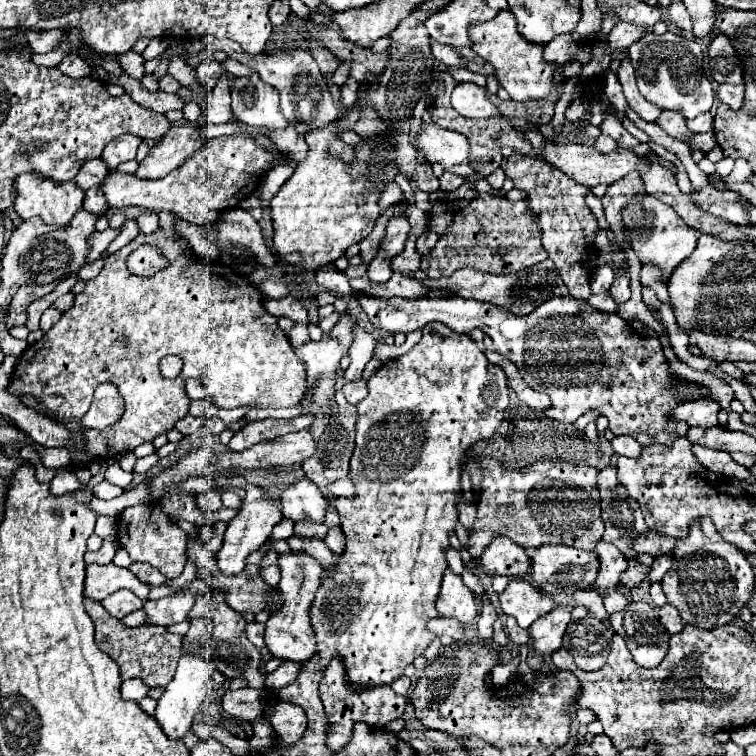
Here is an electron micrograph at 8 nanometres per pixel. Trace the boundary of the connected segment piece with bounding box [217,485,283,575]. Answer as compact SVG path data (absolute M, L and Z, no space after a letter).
M249 485L245 489L245 497L243 497L243 507L239 509L239 513L227 523L227 531L223 535L223 547L217 553L219 559L219 569L223 575L239 575L245 569L245 557L253 551L257 551L269 537L271 537L271 529L281 521L283 513L281 513L281 503L277 497L271 497L267 491L263 491L257 485Z

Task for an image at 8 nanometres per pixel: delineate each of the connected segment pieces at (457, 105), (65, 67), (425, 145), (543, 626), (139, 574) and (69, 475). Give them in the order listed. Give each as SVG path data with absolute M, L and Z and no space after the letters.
M459 83L453 89L451 105L459 115L465 117L493 117L497 115L495 105L487 97L487 89L477 87L475 83Z
M67 55L65 59L61 59L61 63L57 65L57 69L59 69L63 75L71 77L71 79L89 77L89 75L93 73L91 67L89 67L81 57L77 57L77 55Z
M421 123L415 147L431 165L439 163L445 171L457 175L475 175L473 167L467 161L469 141L465 139L465 135L441 129L435 123Z
M557 605L553 611L549 611L549 615L543 615L531 625L529 631L539 659L549 657L561 647L563 633L567 629L567 623L571 621L571 609L571 605Z
M133 563L133 565L129 567L129 571L131 571L139 581L143 581L143 583L147 583L147 585L159 587L159 585L165 585L165 583L167 583L167 579L165 579L155 567L151 567L149 563Z
M65 468L58 470L57 475L50 483L50 491L55 496L61 496L83 489L85 486L86 484L79 482L73 470Z

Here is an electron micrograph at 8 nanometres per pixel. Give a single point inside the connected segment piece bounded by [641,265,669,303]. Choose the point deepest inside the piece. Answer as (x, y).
(650, 274)

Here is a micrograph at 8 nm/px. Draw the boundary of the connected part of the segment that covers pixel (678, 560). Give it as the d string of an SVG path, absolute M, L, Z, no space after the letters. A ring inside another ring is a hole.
M693 521L693 527L689 527L691 537L705 537L701 539L677 539L671 555L673 565L665 573L661 585L663 593L667 597L667 603L677 607L681 619L685 625L711 629L725 623L731 623L739 609L747 605L751 591L755 587L755 575L747 561L747 557L737 551L731 543L725 543L725 539L709 541L709 537L721 537L717 531L709 531L709 523L705 521ZM713 533L713 535L709 535Z

